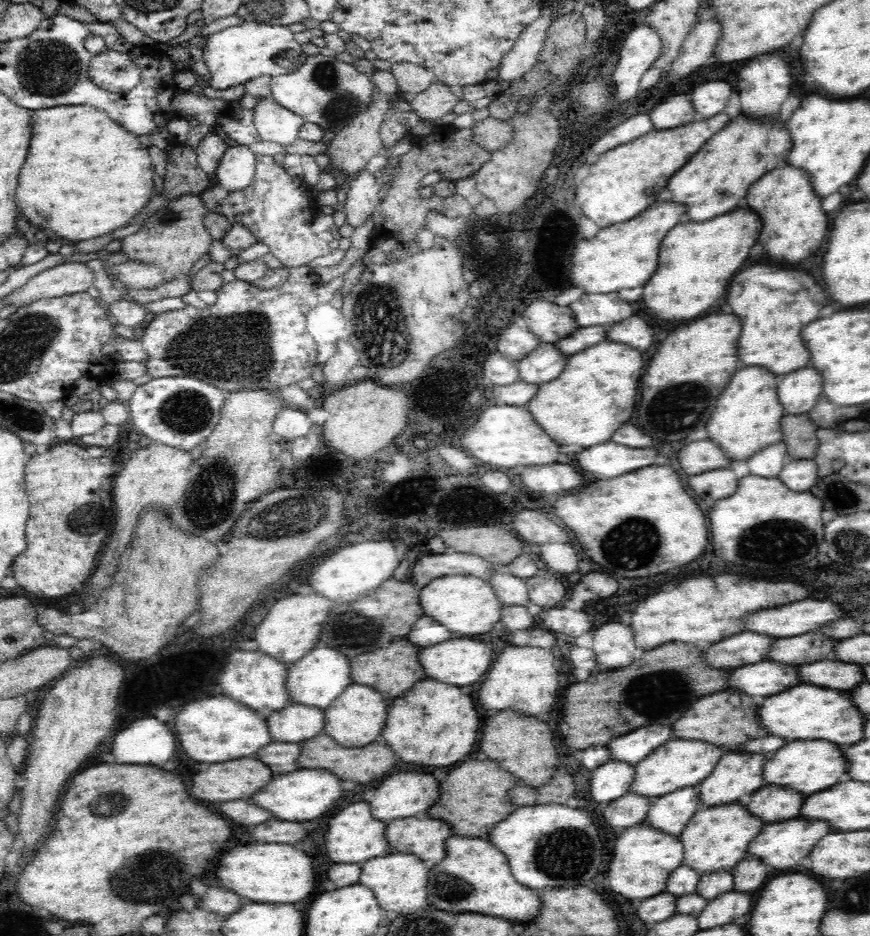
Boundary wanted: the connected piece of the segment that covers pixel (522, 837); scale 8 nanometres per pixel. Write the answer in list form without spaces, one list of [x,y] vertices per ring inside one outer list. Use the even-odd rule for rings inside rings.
[[[540,804],[516,808],[506,820],[498,822],[490,832],[492,844],[508,856],[514,878],[532,888],[570,888],[592,886],[594,878],[608,866],[610,856],[600,840],[594,818],[586,810],[574,810],[562,804]],[[562,830],[568,830],[562,838]]]

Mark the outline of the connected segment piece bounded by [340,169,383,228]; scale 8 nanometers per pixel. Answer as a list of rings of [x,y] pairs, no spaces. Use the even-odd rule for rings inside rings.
[[[363,169],[351,178],[347,199],[340,207],[346,214],[346,224],[358,228],[377,209],[378,194],[383,185],[376,182],[374,175]]]

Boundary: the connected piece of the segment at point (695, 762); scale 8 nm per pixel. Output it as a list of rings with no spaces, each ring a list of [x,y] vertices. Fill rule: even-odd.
[[[670,739],[653,750],[644,760],[641,760],[634,769],[632,793],[648,798],[661,797],[685,786],[699,785],[711,772],[720,757],[720,747],[702,740]]]

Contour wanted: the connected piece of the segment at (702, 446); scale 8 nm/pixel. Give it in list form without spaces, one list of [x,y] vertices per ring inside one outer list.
[[[696,440],[684,446],[678,454],[680,466],[686,474],[700,474],[704,470],[714,470],[714,468],[730,468],[732,462],[726,458],[724,450],[716,446],[712,440]]]

